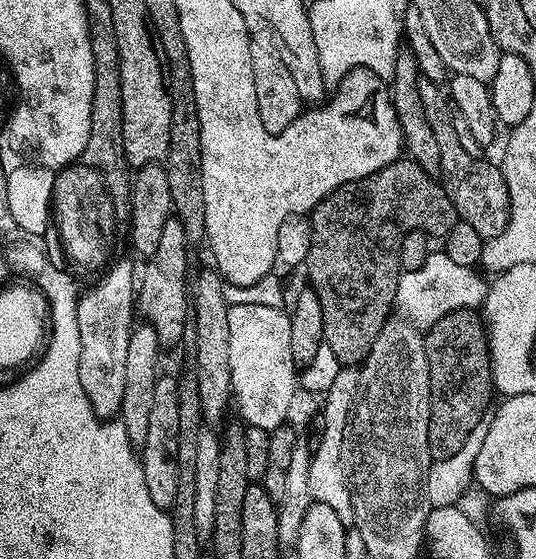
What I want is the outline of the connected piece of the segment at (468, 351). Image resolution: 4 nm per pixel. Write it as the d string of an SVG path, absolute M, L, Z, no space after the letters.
M465 308L444 314L436 326L425 329L424 339L430 375L428 446L434 460L443 460L452 458L452 454L464 446L468 434L484 420L491 407L490 395L494 396L496 391L490 369L487 329L477 311Z

